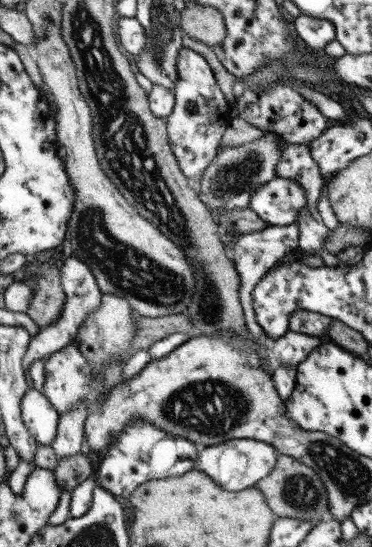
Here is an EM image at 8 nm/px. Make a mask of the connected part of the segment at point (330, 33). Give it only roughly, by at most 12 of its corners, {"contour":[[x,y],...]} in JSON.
{"contour":[[298,16],[294,30],[319,52],[336,39],[334,24]]}

